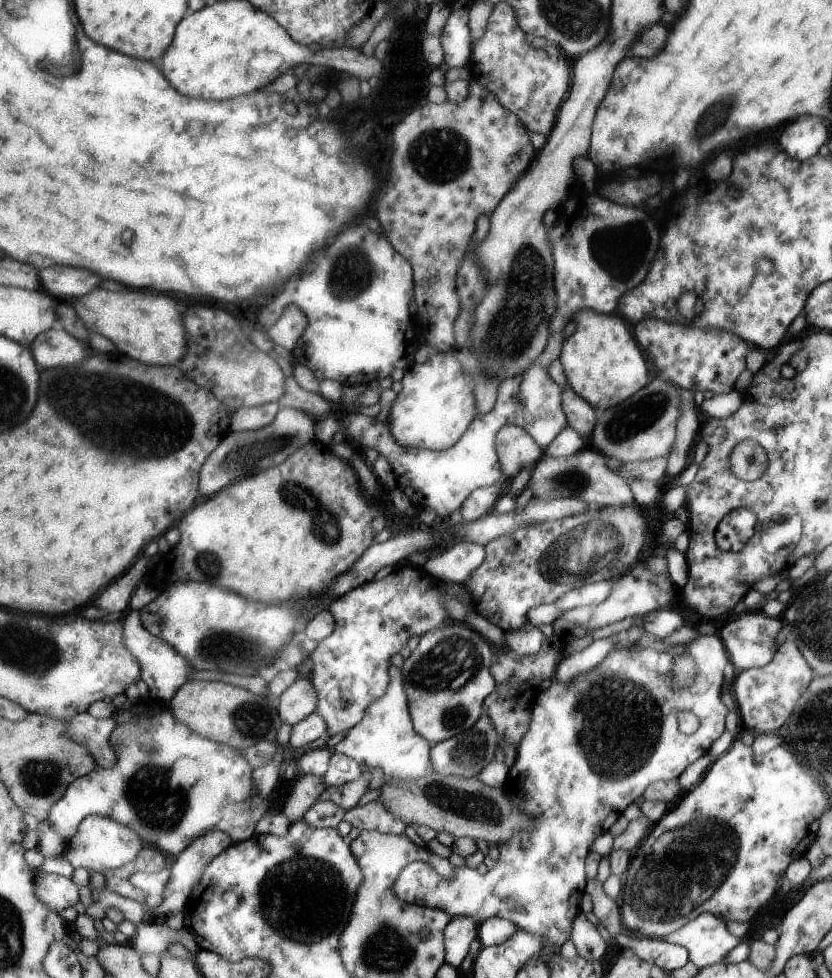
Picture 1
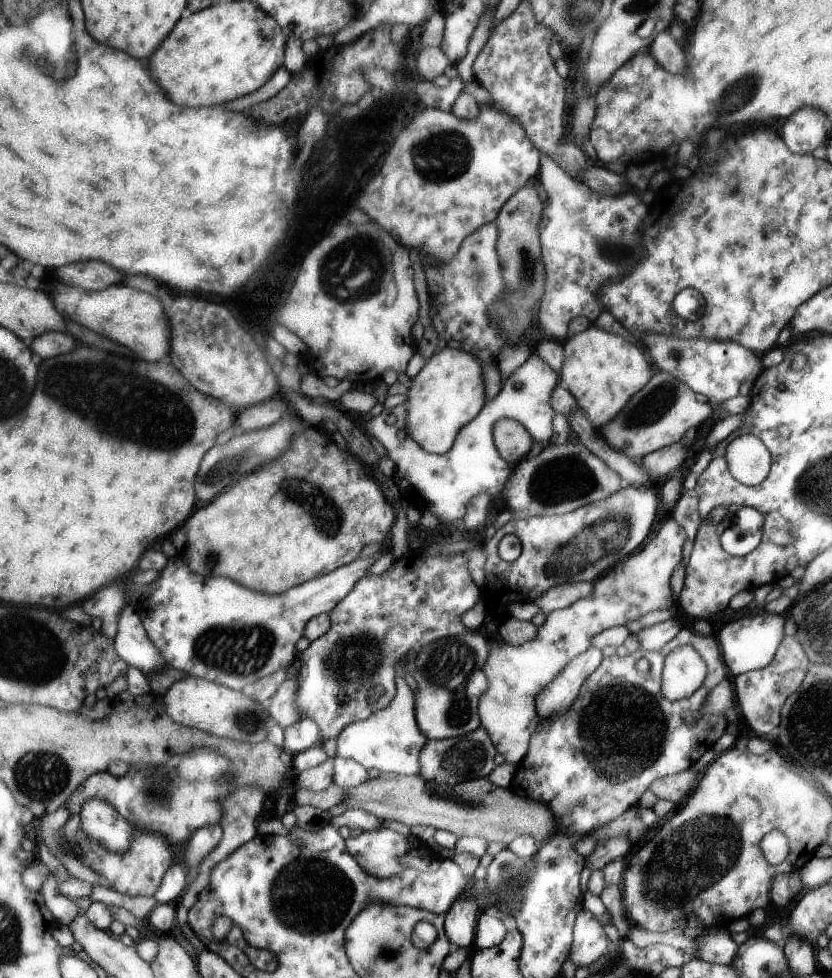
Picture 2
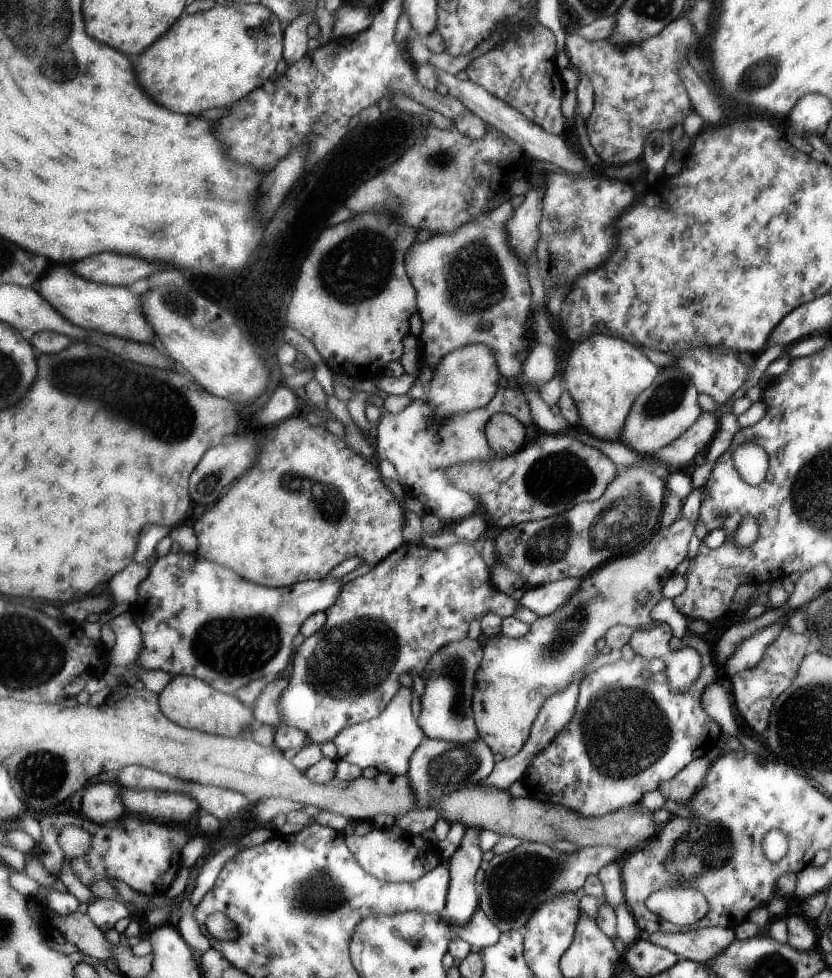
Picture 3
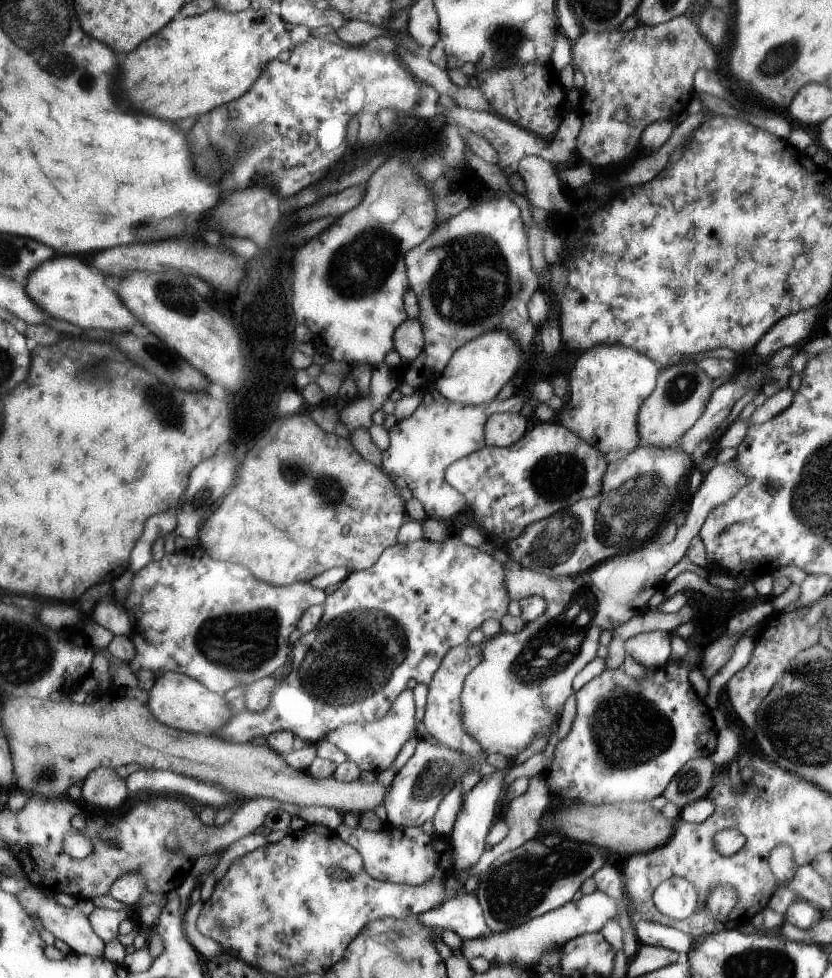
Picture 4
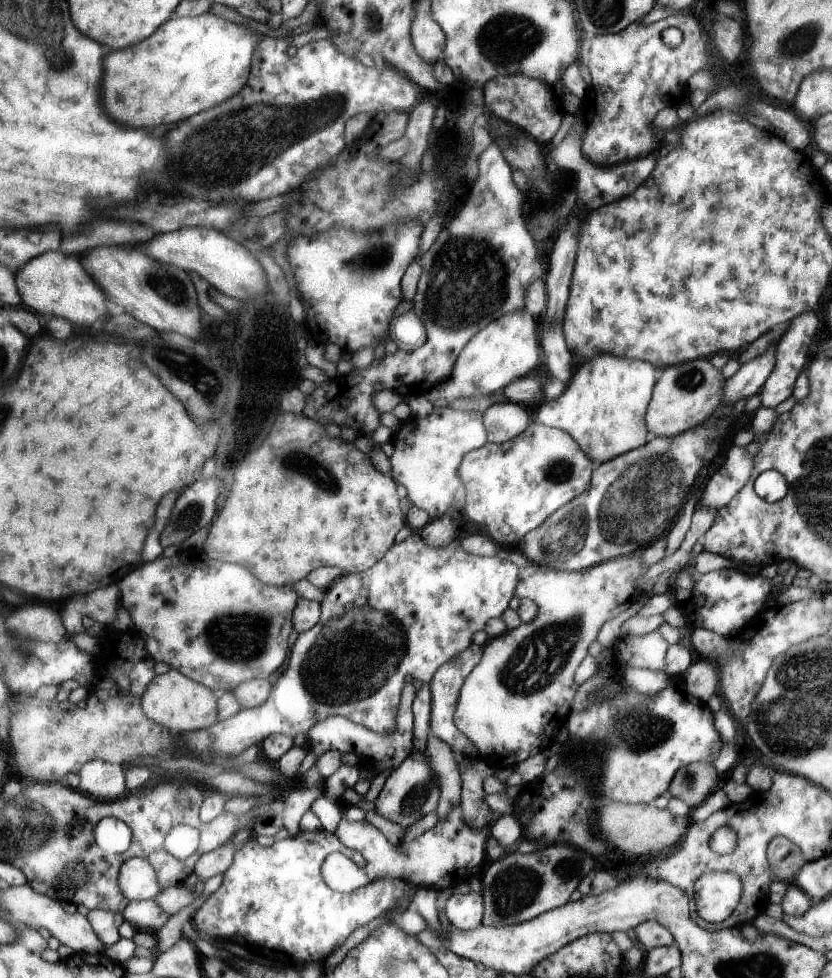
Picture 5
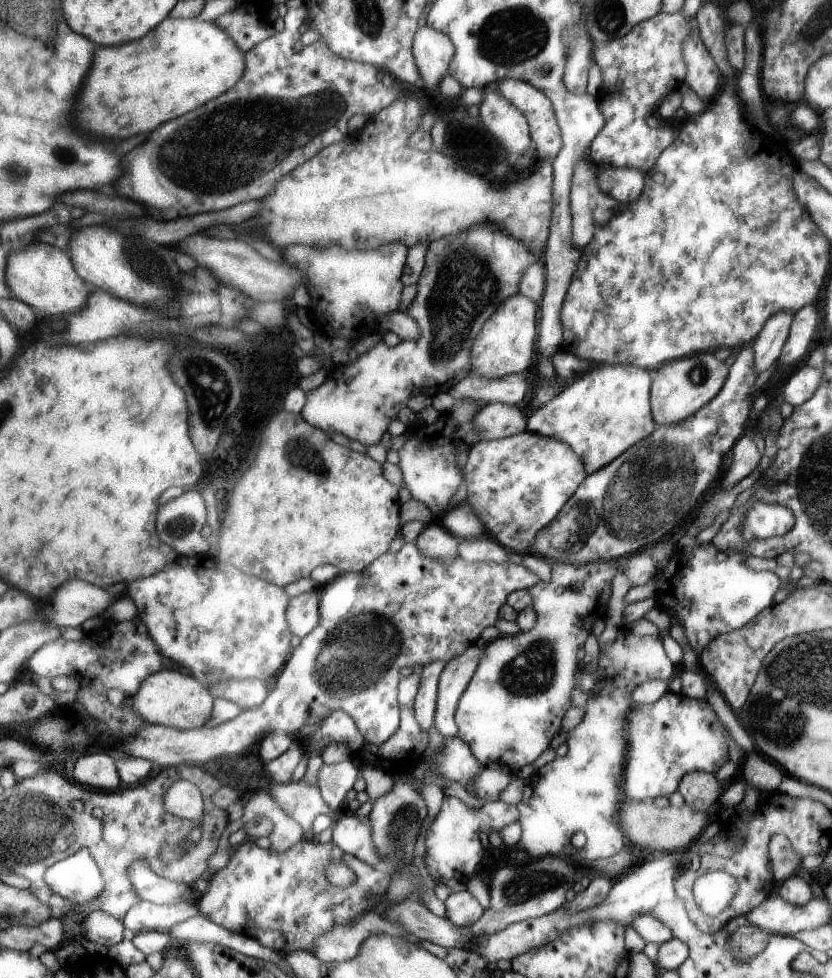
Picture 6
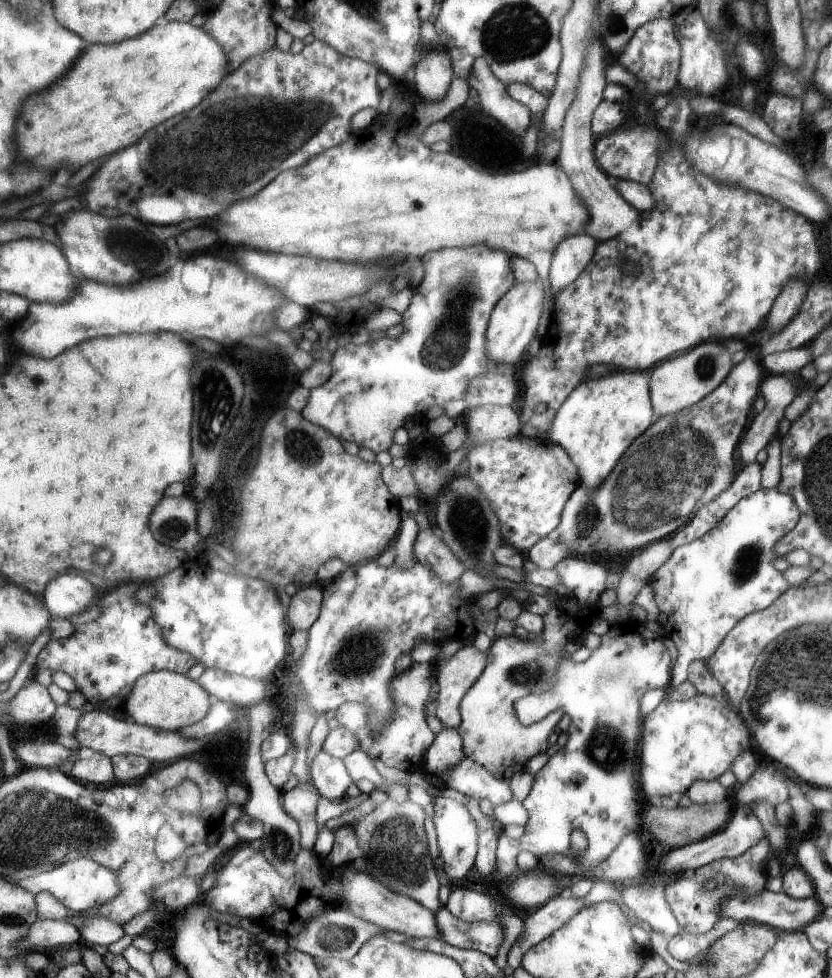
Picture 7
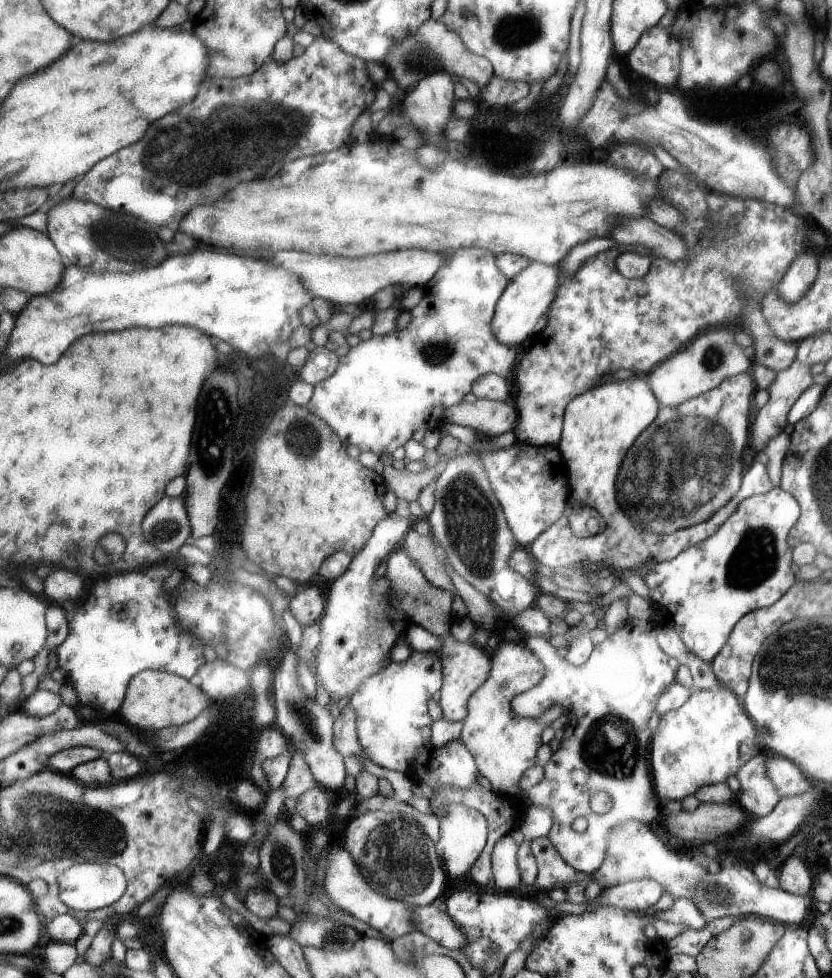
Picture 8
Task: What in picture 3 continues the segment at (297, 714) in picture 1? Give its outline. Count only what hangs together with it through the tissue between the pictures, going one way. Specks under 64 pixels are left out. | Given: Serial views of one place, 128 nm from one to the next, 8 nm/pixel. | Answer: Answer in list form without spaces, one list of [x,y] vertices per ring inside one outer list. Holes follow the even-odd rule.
[[[273,678],[258,692],[253,704],[253,716],[260,724],[267,724],[274,729],[279,726],[277,701],[287,683],[288,680]]]

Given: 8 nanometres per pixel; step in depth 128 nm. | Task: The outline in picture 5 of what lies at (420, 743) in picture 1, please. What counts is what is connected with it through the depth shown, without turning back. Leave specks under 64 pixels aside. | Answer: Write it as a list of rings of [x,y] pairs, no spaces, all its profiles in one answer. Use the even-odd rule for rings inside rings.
[[[406,684],[401,690],[401,702],[398,704],[396,716],[396,729],[388,735],[379,735],[376,732],[365,728],[363,725],[355,724],[347,717],[341,715],[329,715],[322,722],[315,723],[309,731],[306,732],[306,749],[313,752],[316,758],[324,752],[330,750],[339,751],[342,754],[353,753],[358,759],[357,767],[364,771],[376,775],[387,768],[397,768],[399,764],[409,757],[415,748],[413,742],[415,739],[413,733],[413,700],[416,693],[413,684]]]

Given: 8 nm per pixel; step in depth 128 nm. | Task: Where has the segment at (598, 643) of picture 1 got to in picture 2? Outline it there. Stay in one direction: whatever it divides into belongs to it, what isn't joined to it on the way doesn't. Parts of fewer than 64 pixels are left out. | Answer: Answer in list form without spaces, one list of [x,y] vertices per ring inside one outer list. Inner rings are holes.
[[[590,646],[585,652],[574,656],[539,696],[538,715],[540,721],[548,721],[564,713],[577,696],[580,684],[601,662],[601,651]]]

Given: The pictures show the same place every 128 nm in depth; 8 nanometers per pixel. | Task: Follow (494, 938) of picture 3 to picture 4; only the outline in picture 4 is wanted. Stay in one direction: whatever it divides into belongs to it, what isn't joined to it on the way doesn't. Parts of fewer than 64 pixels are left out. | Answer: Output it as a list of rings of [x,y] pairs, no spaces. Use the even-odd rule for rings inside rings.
[[[465,891],[445,898],[439,908],[420,913],[416,918],[426,926],[452,931],[462,940],[492,934],[486,926],[478,901],[473,894],[467,894]]]

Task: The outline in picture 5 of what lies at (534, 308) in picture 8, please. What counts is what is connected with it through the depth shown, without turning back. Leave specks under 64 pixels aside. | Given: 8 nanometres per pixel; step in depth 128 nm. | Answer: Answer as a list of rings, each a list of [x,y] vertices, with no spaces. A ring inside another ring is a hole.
[[[524,308],[492,320],[462,348],[449,378],[424,394],[425,398],[433,402],[437,398],[452,401],[454,398],[491,395],[513,379],[531,376],[531,372],[539,368],[539,360],[543,360],[543,356],[539,356],[542,347],[539,344],[540,324],[540,318]]]

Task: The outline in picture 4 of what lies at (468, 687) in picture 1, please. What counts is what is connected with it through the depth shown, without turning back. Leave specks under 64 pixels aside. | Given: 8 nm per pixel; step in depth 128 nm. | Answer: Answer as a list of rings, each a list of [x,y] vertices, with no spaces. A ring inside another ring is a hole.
[[[467,641],[452,647],[446,653],[446,656],[443,656],[438,671],[434,673],[434,677],[428,685],[427,704],[425,704],[425,714],[422,720],[427,734],[435,742],[446,748],[463,752],[463,754],[471,754],[471,756],[479,755],[479,752],[482,752],[482,748],[479,742],[470,733],[465,732],[463,726],[461,726],[459,694],[461,694],[465,676],[481,662],[481,648],[481,644],[470,644]]]

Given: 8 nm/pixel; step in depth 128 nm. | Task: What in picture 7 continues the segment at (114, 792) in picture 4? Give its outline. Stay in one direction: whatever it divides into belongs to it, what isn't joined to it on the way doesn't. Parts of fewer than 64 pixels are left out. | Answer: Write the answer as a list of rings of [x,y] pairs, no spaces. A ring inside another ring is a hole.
[[[101,753],[75,762],[71,776],[83,784],[95,784],[97,787],[103,787],[103,784],[110,786],[117,782],[112,757]]]

